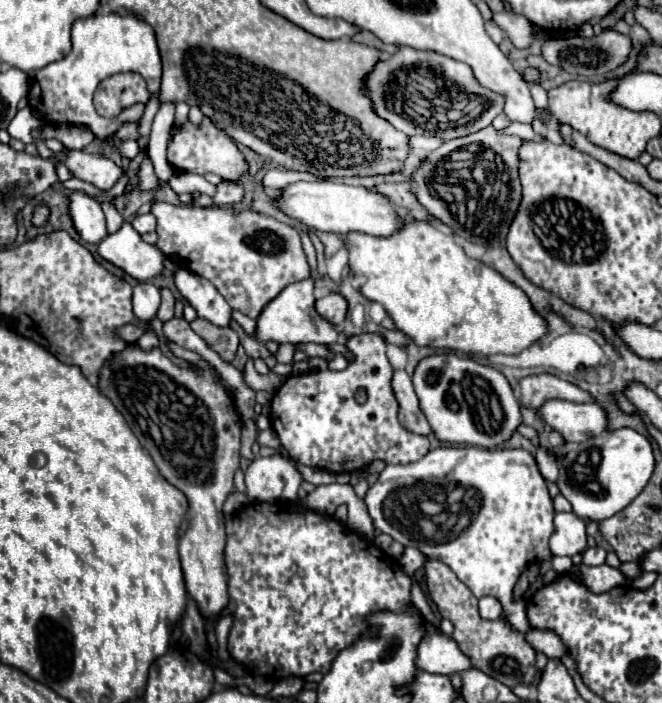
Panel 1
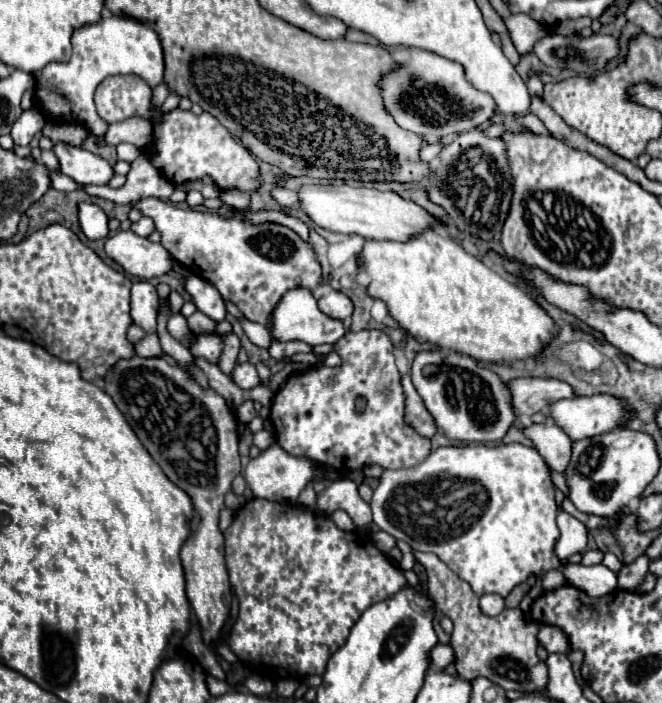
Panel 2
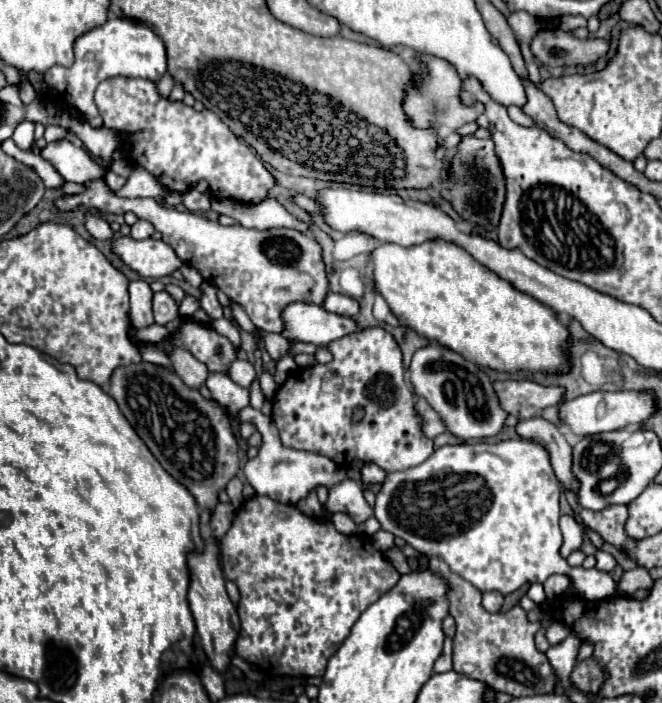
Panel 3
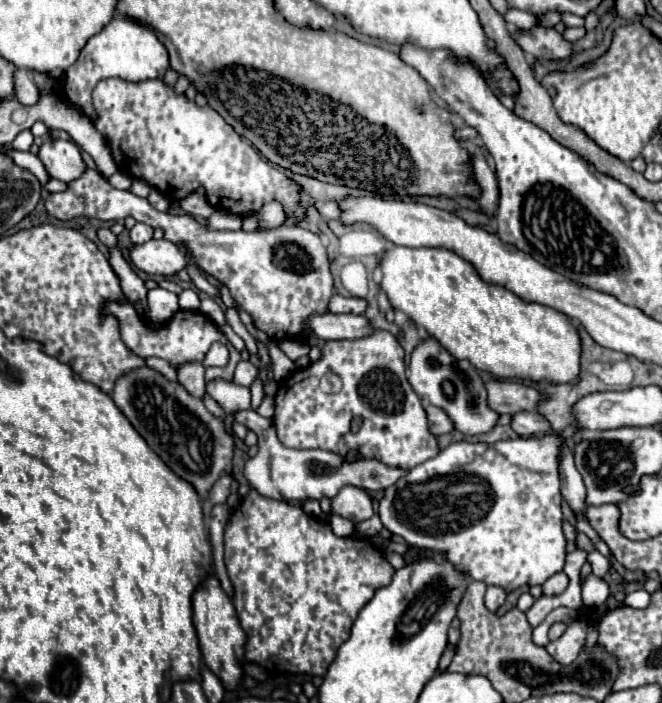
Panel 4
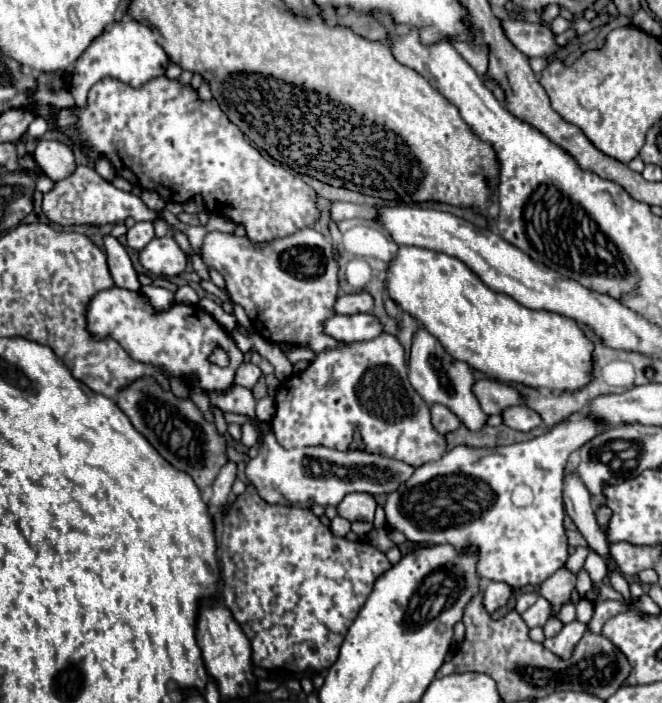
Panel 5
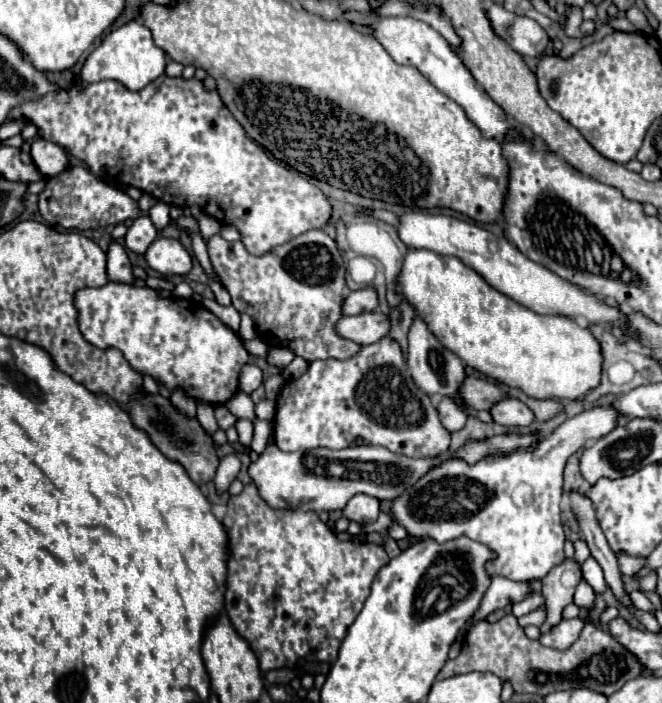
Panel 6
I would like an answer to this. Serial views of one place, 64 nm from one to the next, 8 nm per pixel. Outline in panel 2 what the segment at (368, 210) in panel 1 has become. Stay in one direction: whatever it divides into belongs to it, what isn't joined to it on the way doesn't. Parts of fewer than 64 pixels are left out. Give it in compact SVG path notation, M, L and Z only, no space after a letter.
M304 184L298 188L300 210L320 228L340 234L358 234L374 240L408 240L414 234L434 228L434 218L396 192L370 190L348 184Z

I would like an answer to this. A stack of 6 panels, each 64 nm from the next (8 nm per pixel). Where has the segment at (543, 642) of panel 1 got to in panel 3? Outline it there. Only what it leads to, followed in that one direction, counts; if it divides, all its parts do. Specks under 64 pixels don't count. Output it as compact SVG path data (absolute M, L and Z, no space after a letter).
M550 624L546 630L546 640L550 644L560 644L560 640L564 640L564 636L568 636L568 628L564 624Z

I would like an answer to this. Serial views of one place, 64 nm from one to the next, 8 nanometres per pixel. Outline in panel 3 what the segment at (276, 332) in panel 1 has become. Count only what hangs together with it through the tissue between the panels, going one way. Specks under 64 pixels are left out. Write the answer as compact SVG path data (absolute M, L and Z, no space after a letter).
M288 304L282 312L284 332L282 336L296 342L310 342L316 346L328 346L332 340L338 340L346 334L358 330L352 318L326 312L316 304Z

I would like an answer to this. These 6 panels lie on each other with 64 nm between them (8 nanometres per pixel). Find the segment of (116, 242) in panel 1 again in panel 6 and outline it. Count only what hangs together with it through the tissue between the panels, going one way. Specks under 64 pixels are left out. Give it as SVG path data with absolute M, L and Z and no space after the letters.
M158 236L144 254L146 264L160 272L162 276L172 274L188 274L192 270L192 256L186 252L186 248L180 244L180 240Z

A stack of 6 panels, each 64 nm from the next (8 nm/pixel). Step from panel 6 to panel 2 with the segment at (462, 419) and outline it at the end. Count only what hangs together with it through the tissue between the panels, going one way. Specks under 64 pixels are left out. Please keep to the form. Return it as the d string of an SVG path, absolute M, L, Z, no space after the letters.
M402 374L400 384L402 384L402 388L404 388L404 398L406 398L406 400L404 400L404 404L406 404L404 422L406 422L408 426L412 426L420 436L432 438L432 436L438 432L438 428L436 428L432 416L428 414L428 410L424 408L424 402L420 400L418 392L414 390L410 376L408 376L408 374Z

